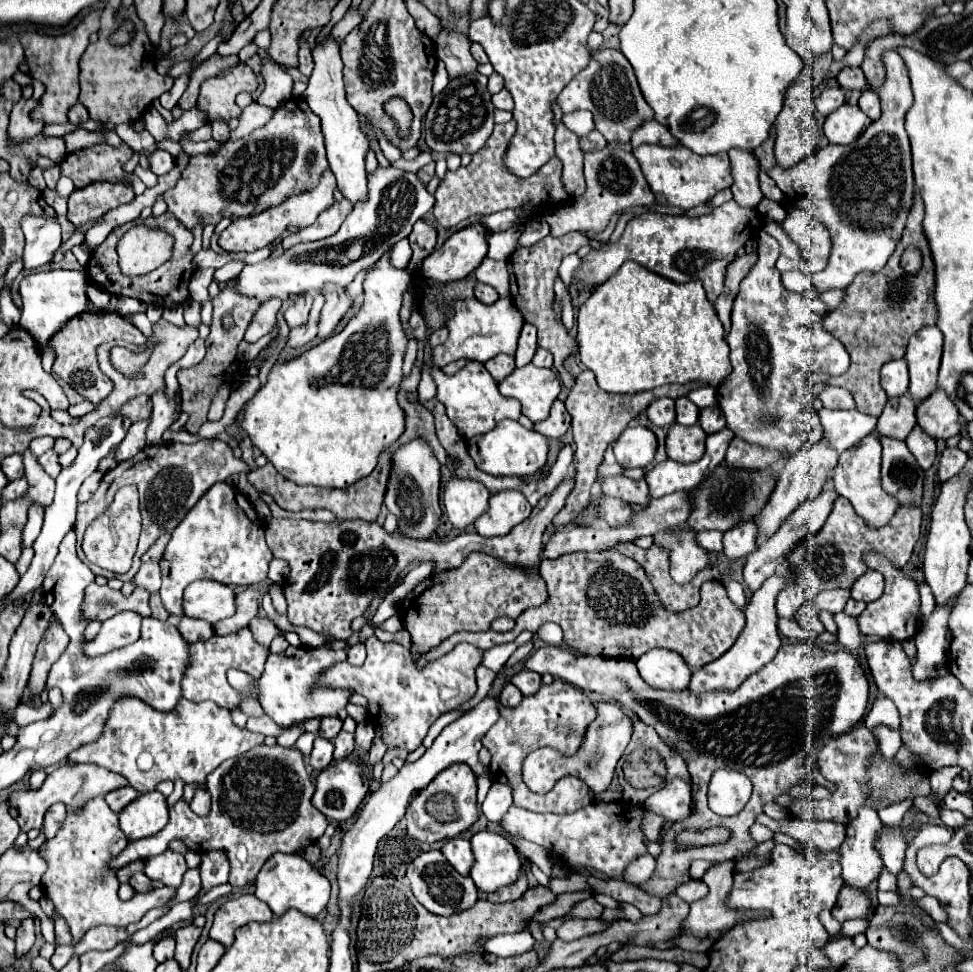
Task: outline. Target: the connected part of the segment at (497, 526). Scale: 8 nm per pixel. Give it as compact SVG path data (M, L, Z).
M498 491L490 495L488 509L476 519L474 527L482 537L502 537L518 523L530 517L530 503L516 491Z

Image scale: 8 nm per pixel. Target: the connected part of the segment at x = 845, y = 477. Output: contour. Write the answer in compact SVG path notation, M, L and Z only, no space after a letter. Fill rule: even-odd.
M872 433L872 435L864 437L860 443L856 443L856 447L850 447L844 455L840 455L840 461L832 475L836 493L840 497L846 497L852 503L856 515L862 517L862 521L870 529L884 527L892 519L896 509L900 507L898 501L892 499L890 495L886 495L880 485L880 459L882 459L882 447L878 441L878 433Z

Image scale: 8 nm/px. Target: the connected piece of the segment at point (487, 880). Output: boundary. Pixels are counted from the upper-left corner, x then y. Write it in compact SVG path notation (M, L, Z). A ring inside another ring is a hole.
M480 831L472 839L474 867L470 869L470 877L476 887L492 893L502 885L510 885L518 879L520 873L520 857L516 847L500 833Z

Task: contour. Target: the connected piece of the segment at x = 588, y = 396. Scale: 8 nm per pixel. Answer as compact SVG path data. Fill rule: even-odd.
M582 371L576 377L576 383L574 383L574 387L572 387L568 399L566 399L566 411L572 417L572 433L574 433L574 443L576 443L576 461L578 461L578 465L576 465L576 487L568 495L566 505L554 517L554 527L566 527L568 523L572 523L572 519L578 513L582 513L588 507L588 503L590 503L590 487L598 479L596 467L604 459L606 447L628 427L628 423L640 411L644 411L658 397L672 397L672 399L676 399L676 397L686 395L690 389L696 389L696 387L700 387L700 385L698 383L688 383L688 387L662 385L662 387L654 387L654 389L632 393L632 395L616 395L616 393L602 391L598 387L594 375L590 371Z

